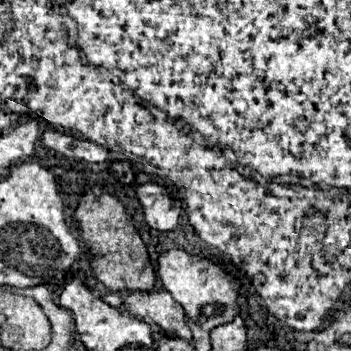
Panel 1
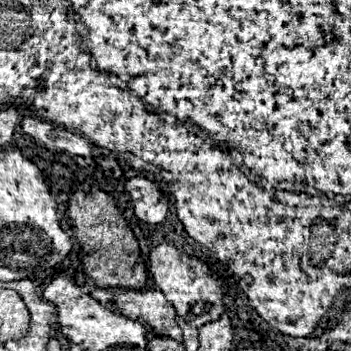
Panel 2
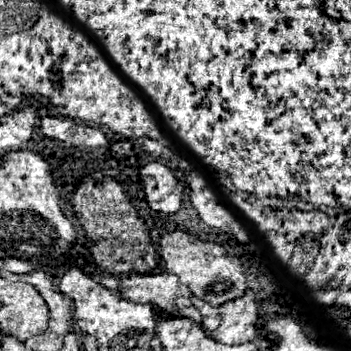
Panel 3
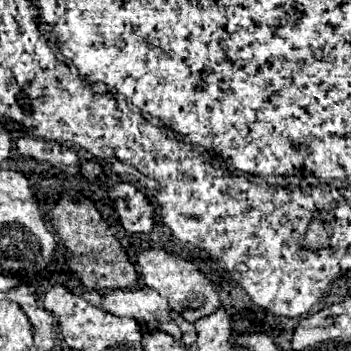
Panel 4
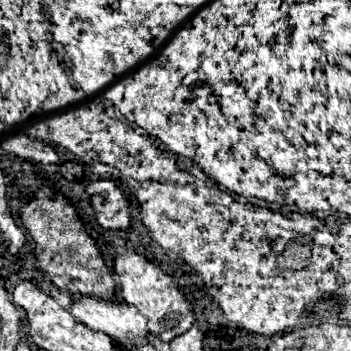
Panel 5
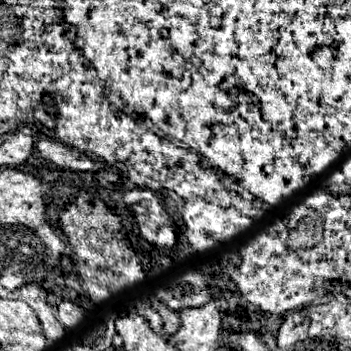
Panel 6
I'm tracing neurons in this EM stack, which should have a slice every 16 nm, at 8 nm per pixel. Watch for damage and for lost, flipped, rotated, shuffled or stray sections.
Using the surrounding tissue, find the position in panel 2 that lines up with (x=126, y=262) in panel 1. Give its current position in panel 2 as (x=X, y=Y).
(x=119, y=257)

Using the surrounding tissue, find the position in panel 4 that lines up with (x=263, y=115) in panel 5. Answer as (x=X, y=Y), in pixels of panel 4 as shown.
(x=280, y=92)

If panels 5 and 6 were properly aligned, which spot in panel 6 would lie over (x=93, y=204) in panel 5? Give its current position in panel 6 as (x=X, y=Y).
(x=136, y=212)

